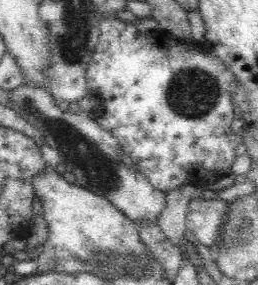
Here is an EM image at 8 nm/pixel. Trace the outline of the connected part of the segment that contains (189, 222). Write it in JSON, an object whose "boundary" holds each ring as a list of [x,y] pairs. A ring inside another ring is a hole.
{"boundary":[[[193,198],[186,213],[186,229],[188,236],[193,236],[203,245],[215,249],[220,240],[222,219],[228,208],[225,200]]]}

